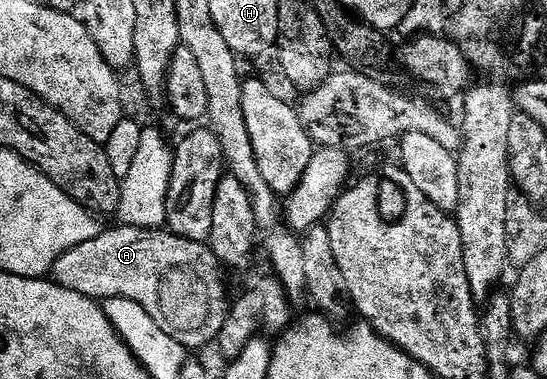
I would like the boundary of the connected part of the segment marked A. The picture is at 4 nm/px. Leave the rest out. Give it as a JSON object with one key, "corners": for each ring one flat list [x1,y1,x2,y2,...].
{"corners":[[119,225,116,231,100,230,93,241,85,241,69,249,51,267,50,278,73,293,81,293,96,301,123,300,136,303,157,321,164,331,169,332,173,341,188,349,214,344,229,314,229,303,223,300,219,288,220,264,207,243,194,243,166,229,149,227,128,227]]}

